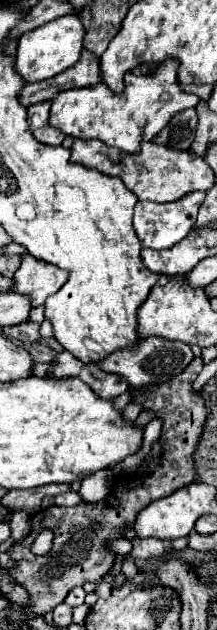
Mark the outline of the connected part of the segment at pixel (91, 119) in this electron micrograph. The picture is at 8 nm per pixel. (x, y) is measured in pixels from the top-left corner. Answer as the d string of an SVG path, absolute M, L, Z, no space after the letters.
M167 59L151 75L125 75L125 91L121 95L113 93L105 83L93 87L69 89L57 93L51 101L49 125L73 139L99 139L109 147L117 147L125 153L139 153L143 141L151 141L169 119L189 107L197 107L197 95L187 95L181 91L177 81L177 61Z

